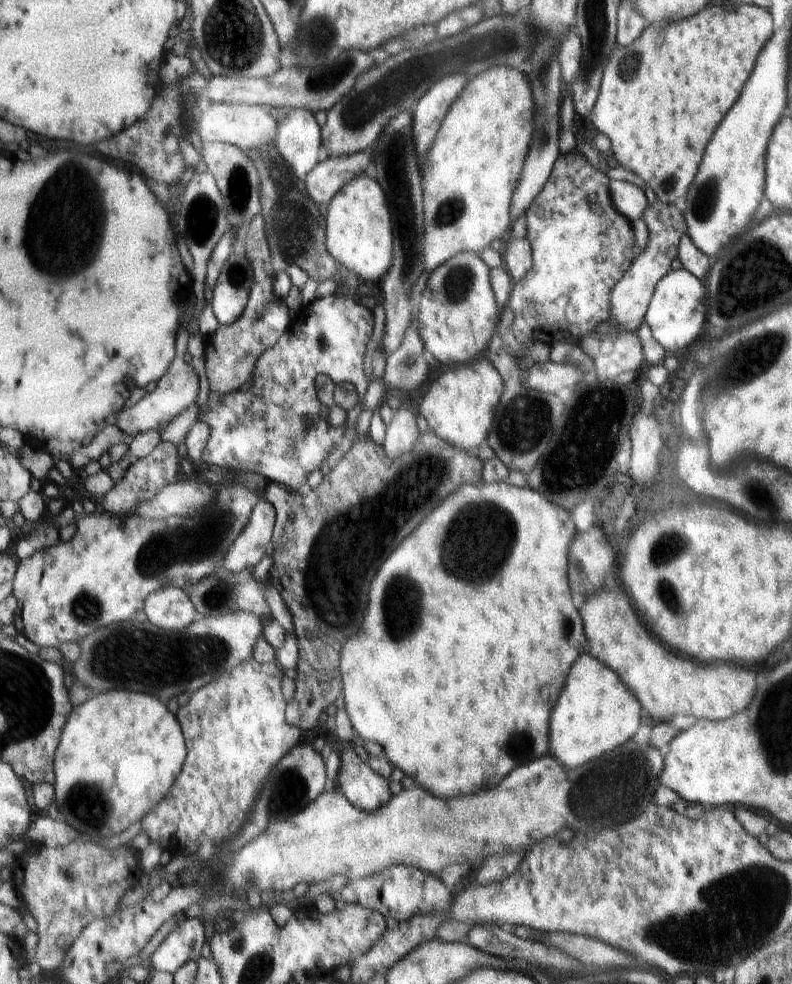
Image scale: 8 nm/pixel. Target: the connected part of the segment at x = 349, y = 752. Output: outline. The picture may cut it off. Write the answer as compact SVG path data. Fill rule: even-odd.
M344 749L339 774L342 794L361 811L378 811L393 797L388 788L389 780L375 773L362 762L353 749Z

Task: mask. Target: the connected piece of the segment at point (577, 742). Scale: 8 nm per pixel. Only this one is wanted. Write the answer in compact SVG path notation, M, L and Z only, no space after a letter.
M582 653L570 667L566 686L550 718L550 752L566 768L578 768L630 740L640 726L641 704L614 669L591 653Z

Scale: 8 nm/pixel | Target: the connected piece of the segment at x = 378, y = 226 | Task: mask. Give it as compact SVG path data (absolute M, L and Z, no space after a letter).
M366 174L345 184L328 204L325 245L327 251L352 274L378 282L392 266L393 232L386 196L380 185Z

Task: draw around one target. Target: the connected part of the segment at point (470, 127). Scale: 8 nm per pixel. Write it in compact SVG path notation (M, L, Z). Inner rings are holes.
M504 65L490 67L473 76L451 104L422 168L423 253L425 272L432 272L461 252L482 252L492 240L505 240L511 231L513 192L533 143L534 99L529 76Z

